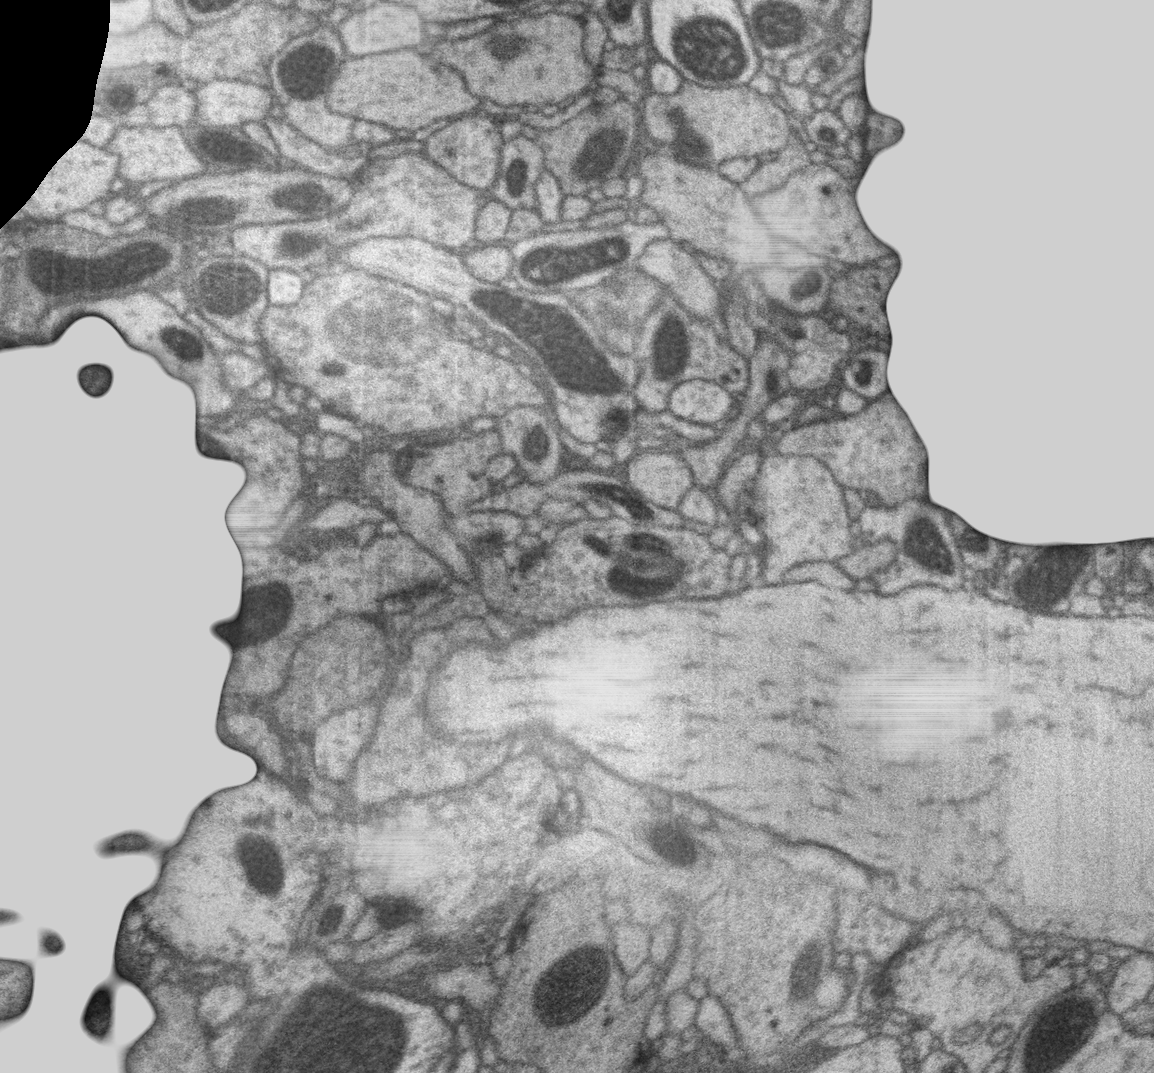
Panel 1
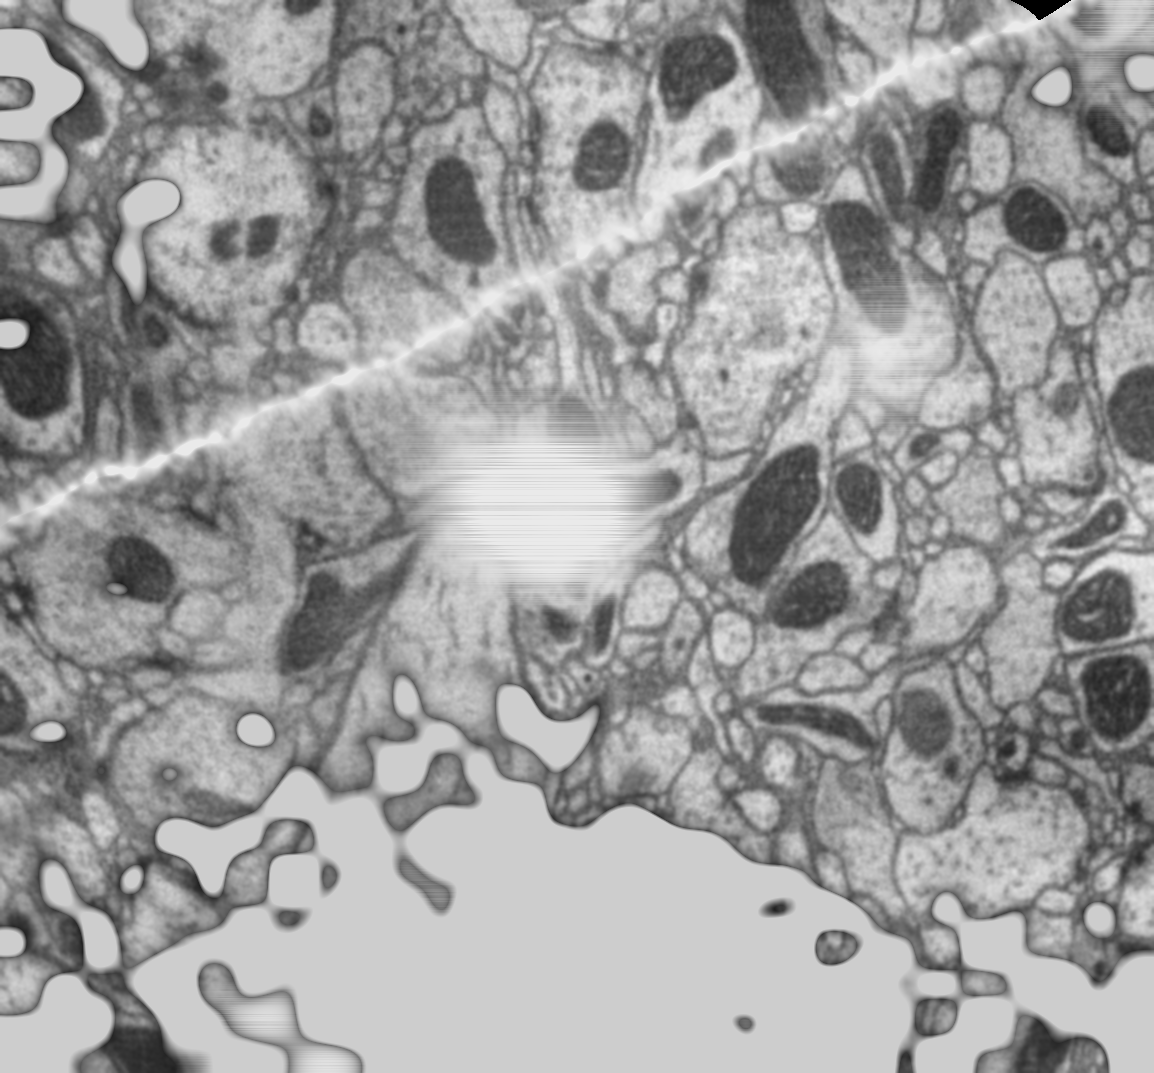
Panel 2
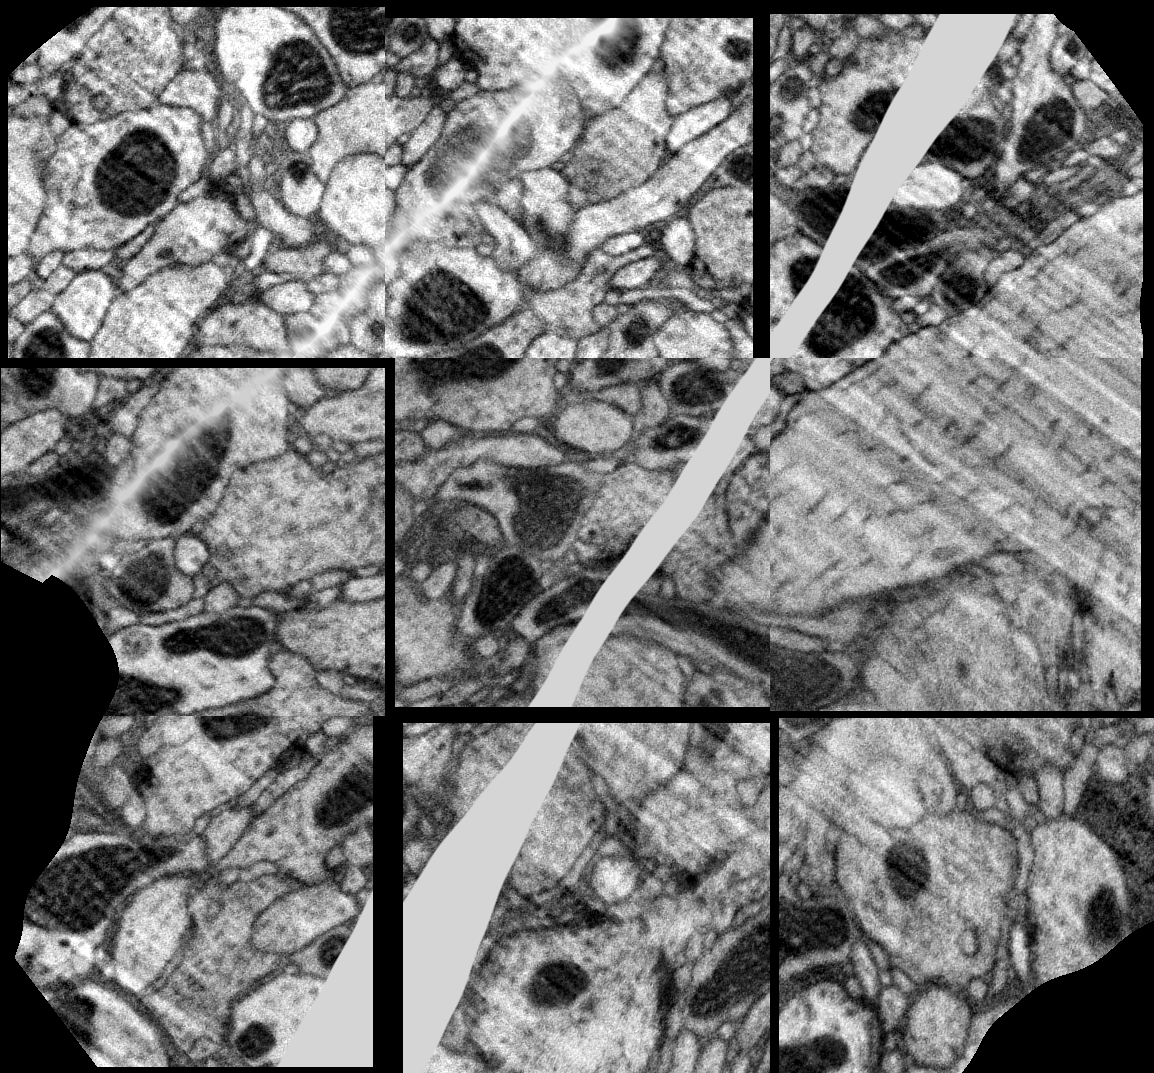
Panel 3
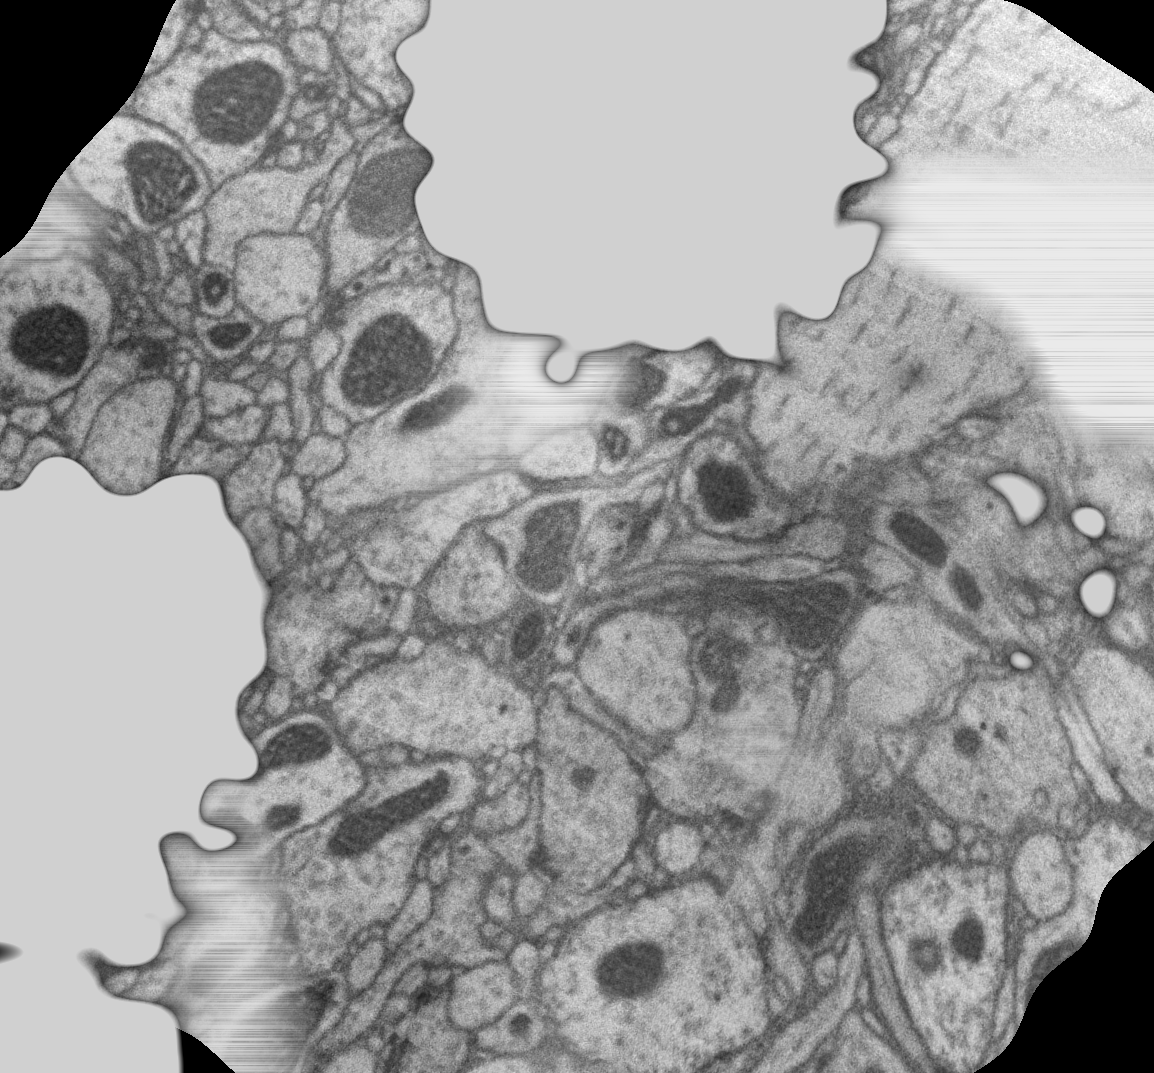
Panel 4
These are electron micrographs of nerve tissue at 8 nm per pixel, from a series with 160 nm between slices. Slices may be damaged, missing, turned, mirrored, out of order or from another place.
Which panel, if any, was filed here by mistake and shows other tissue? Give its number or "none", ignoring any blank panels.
none

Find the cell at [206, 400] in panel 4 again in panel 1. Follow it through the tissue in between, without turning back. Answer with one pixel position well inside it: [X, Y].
[549, 193]

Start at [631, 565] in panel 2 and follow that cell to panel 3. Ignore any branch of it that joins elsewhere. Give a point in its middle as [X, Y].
[684, 438]

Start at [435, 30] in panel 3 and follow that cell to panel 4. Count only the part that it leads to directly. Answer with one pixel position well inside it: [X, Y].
[312, 49]

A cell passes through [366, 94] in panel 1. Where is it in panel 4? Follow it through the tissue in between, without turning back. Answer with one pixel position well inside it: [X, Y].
[116, 470]

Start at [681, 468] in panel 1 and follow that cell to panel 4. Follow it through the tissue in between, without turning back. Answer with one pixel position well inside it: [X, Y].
[565, 453]

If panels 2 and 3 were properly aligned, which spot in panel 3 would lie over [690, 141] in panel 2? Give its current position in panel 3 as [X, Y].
[167, 672]

